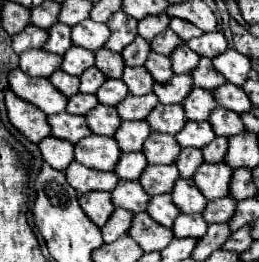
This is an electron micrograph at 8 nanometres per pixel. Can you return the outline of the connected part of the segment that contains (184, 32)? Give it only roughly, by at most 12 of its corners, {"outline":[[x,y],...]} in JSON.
{"outline":[[173,17],[171,27],[183,41],[203,35],[197,25]]}

